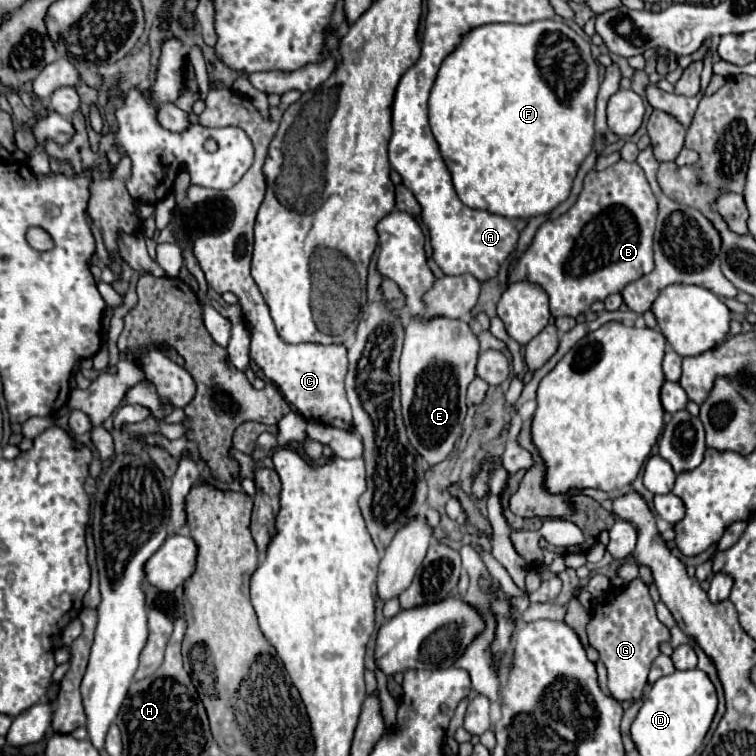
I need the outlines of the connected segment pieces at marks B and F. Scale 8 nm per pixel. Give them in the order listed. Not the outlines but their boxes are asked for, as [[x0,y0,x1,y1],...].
[[504,159,658,317],[430,19,600,219]]

